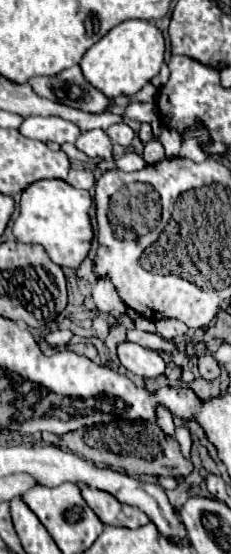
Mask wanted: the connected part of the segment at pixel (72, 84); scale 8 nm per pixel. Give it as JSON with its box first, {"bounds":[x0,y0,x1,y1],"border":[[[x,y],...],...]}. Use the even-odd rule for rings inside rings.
{"bounds":[28,65,110,113],"border":[[[74,65],[54,77],[32,77],[28,83],[40,97],[86,113],[104,113],[110,109],[110,99],[84,79],[80,65]]]}

